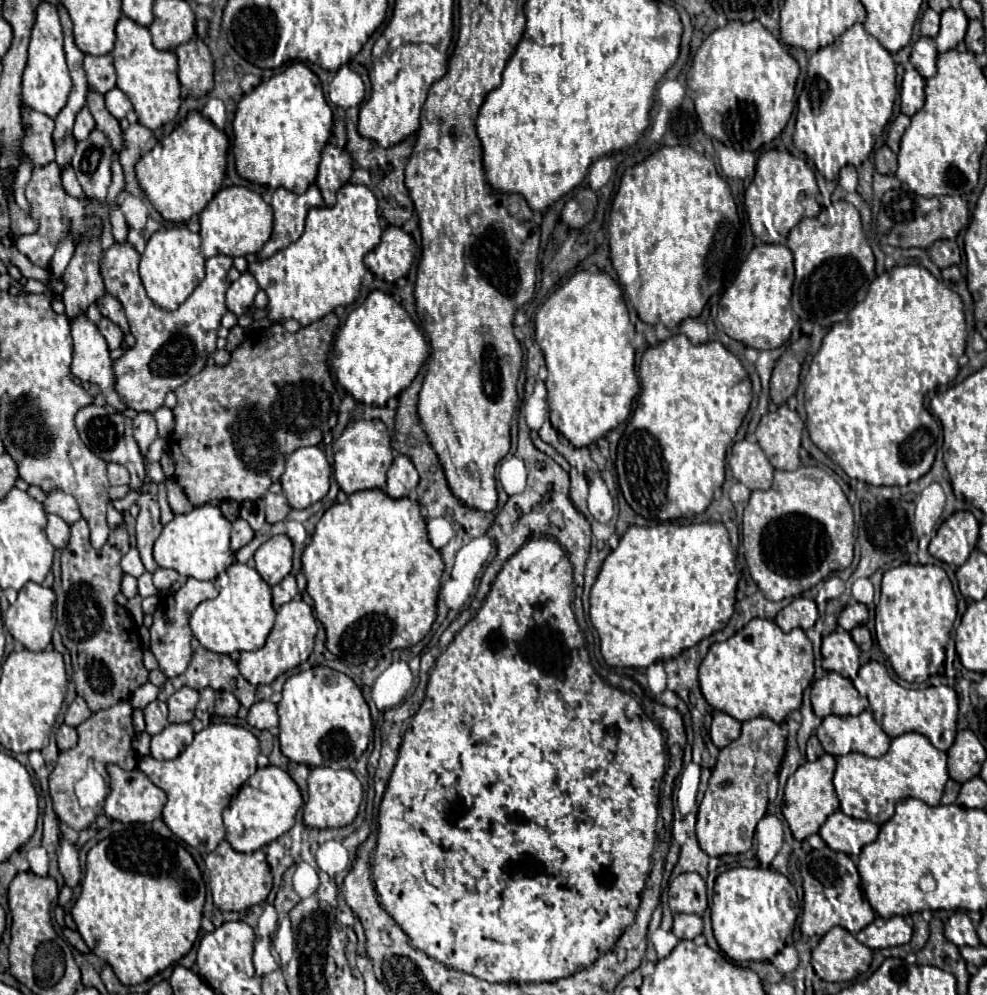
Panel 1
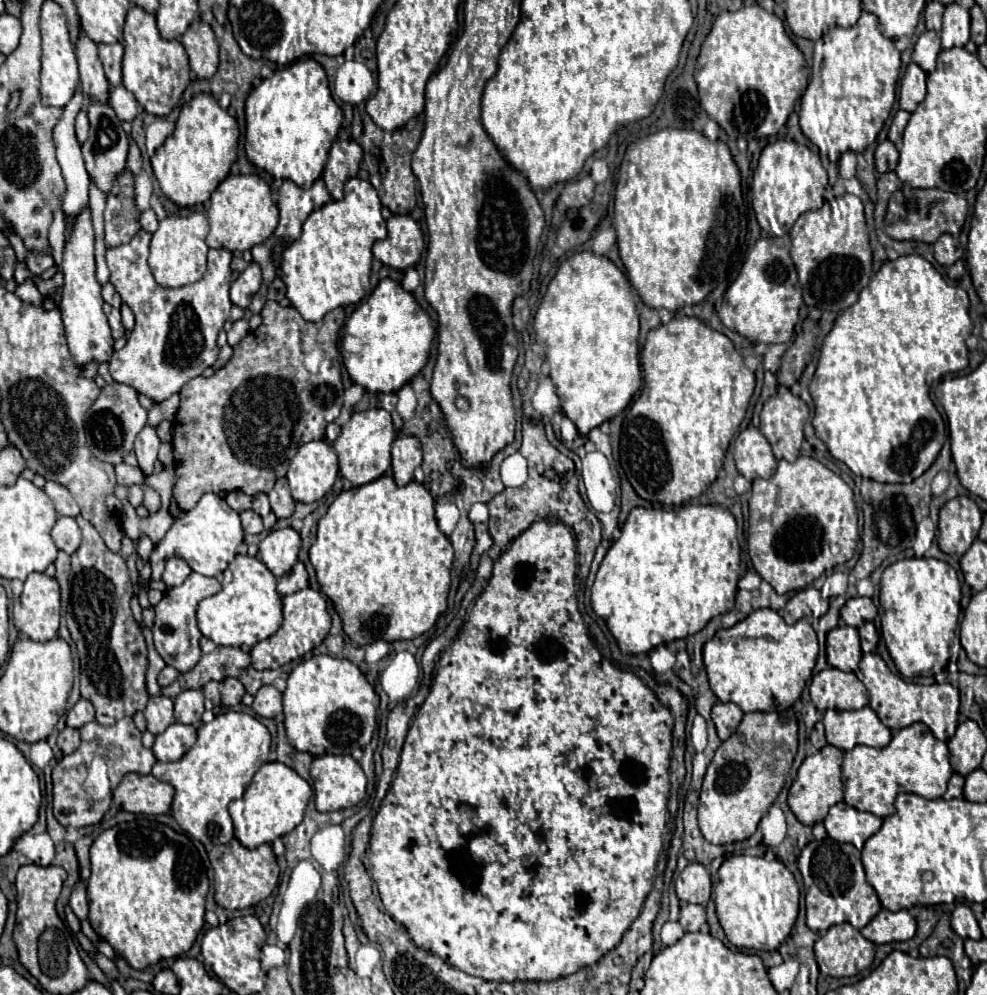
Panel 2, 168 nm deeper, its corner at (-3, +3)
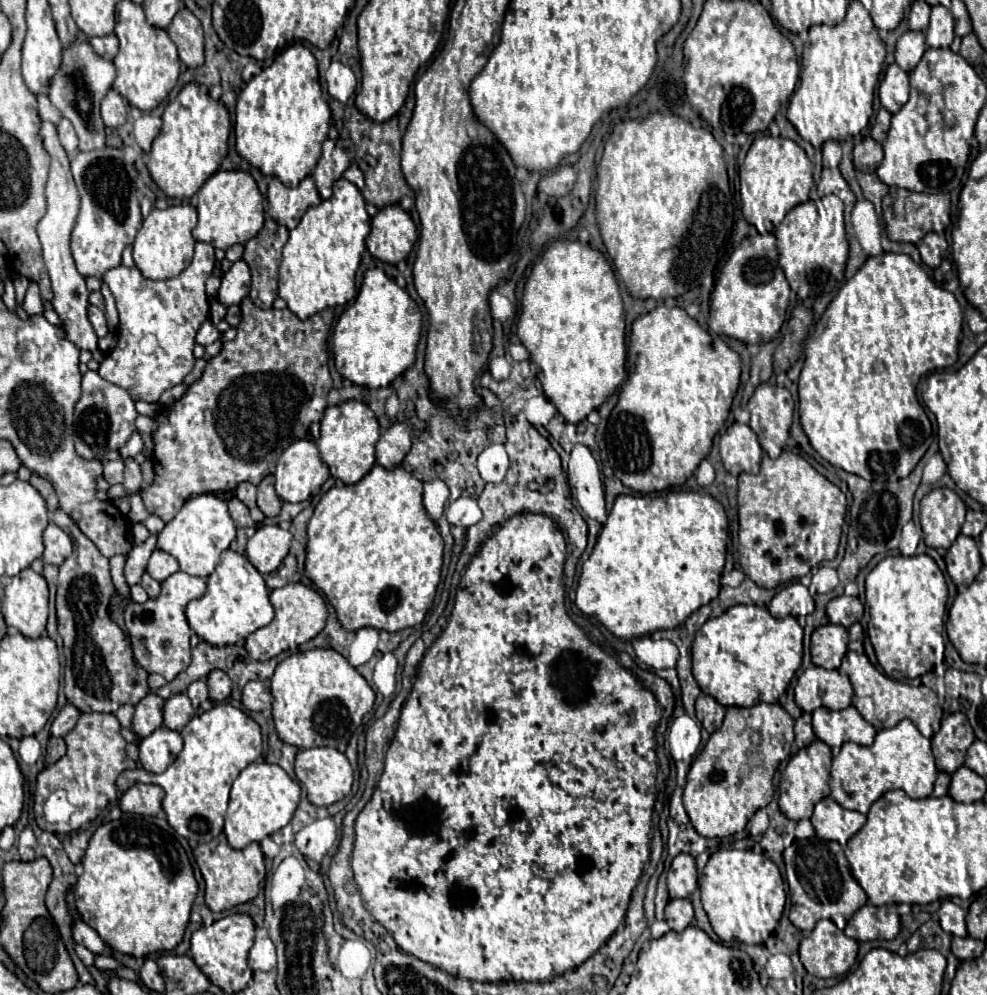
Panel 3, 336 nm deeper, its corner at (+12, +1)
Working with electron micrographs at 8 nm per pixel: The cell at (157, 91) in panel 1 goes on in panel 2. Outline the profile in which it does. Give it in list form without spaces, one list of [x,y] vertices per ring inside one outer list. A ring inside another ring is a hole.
[[[132,5],[124,25],[124,63],[122,85],[136,97],[136,101],[152,115],[166,117],[180,101],[190,83],[190,63],[184,45],[176,39],[162,39],[156,27],[156,17],[138,5]]]

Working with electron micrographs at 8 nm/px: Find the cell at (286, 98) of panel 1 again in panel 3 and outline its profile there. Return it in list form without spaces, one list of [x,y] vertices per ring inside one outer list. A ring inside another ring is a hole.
[[[303,45],[287,47],[271,67],[263,69],[255,75],[239,93],[237,97],[237,117],[235,117],[235,149],[237,153],[257,167],[263,175],[273,175],[281,179],[285,187],[297,187],[301,179],[311,175],[317,159],[321,157],[321,143],[327,139],[331,109],[321,95],[319,75],[317,75],[317,61],[313,53]]]

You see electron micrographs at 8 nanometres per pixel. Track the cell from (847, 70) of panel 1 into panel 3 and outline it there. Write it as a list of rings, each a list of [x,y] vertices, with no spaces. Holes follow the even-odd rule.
[[[851,1],[845,19],[835,27],[809,29],[809,51],[803,61],[787,119],[797,133],[819,149],[827,141],[845,141],[869,127],[873,97],[885,61],[885,45],[861,3]]]

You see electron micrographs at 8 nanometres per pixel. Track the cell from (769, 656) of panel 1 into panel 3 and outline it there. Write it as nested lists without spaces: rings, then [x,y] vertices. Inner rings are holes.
[[[737,605],[727,609],[723,615],[705,621],[697,631],[693,647],[693,677],[701,691],[713,697],[723,707],[753,707],[761,701],[777,703],[791,683],[795,671],[801,667],[803,657],[803,629],[791,615],[785,619],[775,619],[765,607],[757,605]]]

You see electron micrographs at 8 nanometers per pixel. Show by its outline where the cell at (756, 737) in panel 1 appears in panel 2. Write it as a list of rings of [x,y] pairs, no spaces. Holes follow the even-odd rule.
[[[786,711],[746,713],[736,733],[716,749],[698,800],[698,826],[712,845],[744,841],[754,835],[762,815],[784,787],[798,749],[798,723],[794,717],[782,723],[782,715]]]

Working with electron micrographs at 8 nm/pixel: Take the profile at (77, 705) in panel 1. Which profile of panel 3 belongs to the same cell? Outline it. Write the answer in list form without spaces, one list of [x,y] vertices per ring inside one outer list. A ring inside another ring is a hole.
[[[67,703],[59,711],[59,715],[53,719],[53,723],[51,723],[51,735],[65,737],[75,727],[75,723],[79,721],[79,717],[81,717],[81,713],[77,711],[77,707],[73,707],[71,703]]]

